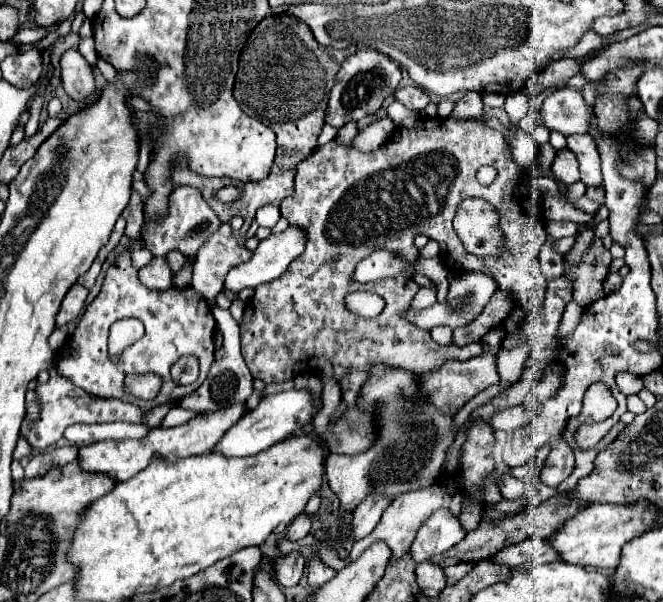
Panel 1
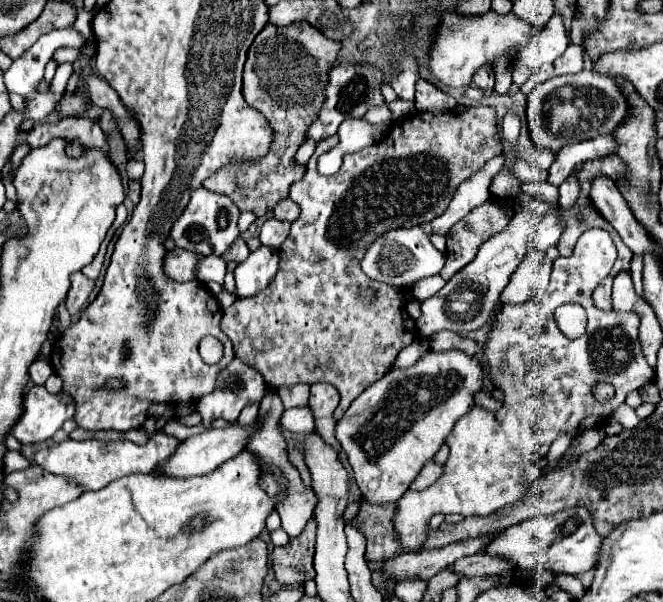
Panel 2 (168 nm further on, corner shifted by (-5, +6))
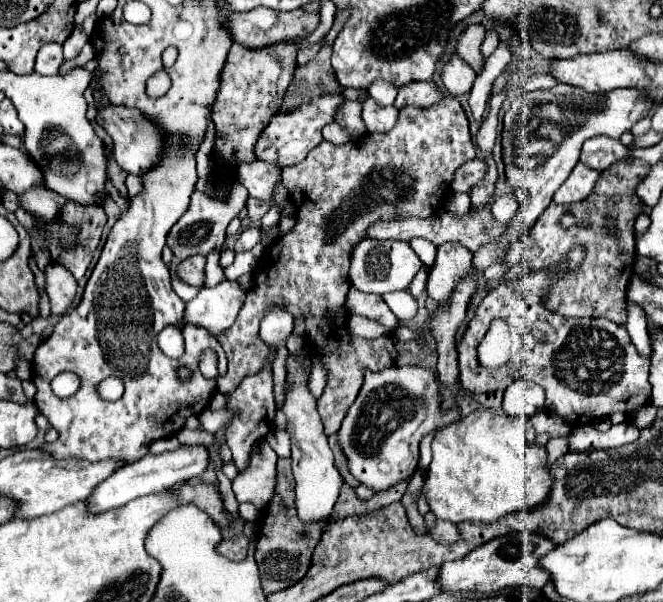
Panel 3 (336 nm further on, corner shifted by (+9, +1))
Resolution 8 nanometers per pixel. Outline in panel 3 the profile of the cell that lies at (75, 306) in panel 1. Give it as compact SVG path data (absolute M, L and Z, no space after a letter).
M48 263L44 275L46 275L46 293L50 297L50 311L52 315L62 315L74 301L78 287L76 279L60 263Z

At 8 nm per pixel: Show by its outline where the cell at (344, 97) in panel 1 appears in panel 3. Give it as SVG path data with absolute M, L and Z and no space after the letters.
M324 95L324 97L318 97L318 99L312 99L310 103L298 107L296 111L292 113L280 113L280 115L274 115L268 123L268 127L262 131L256 147L254 147L254 155L256 159L260 161L268 161L268 163L274 163L278 167L290 167L290 165L296 165L300 161L306 159L306 155L322 141L322 127L332 123L332 115L338 107L338 103L342 101L342 95Z

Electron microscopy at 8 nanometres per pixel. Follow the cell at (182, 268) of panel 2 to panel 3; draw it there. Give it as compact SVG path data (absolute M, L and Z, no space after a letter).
M194 255L190 257L186 263L180 263L178 267L178 277L182 281L186 281L188 285L194 285L194 287L202 287L202 279L204 279L204 265L206 265L206 257L202 255Z

